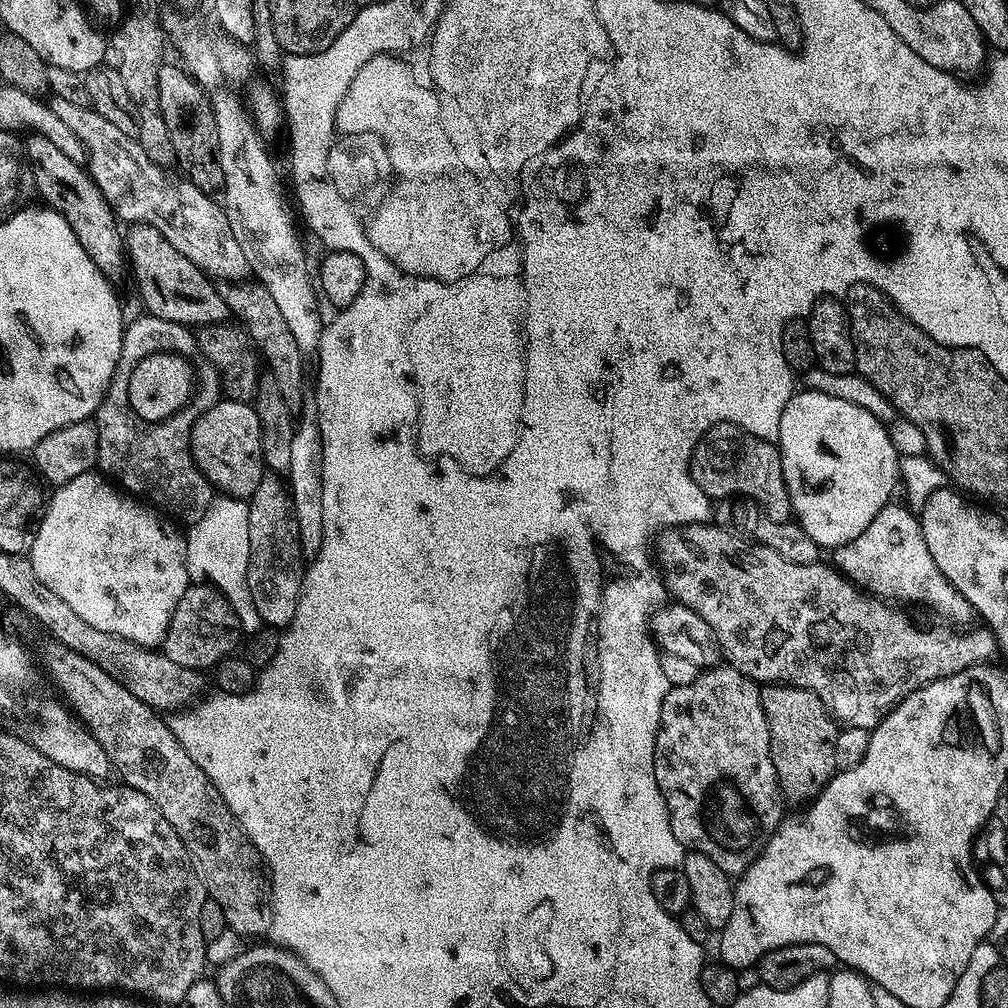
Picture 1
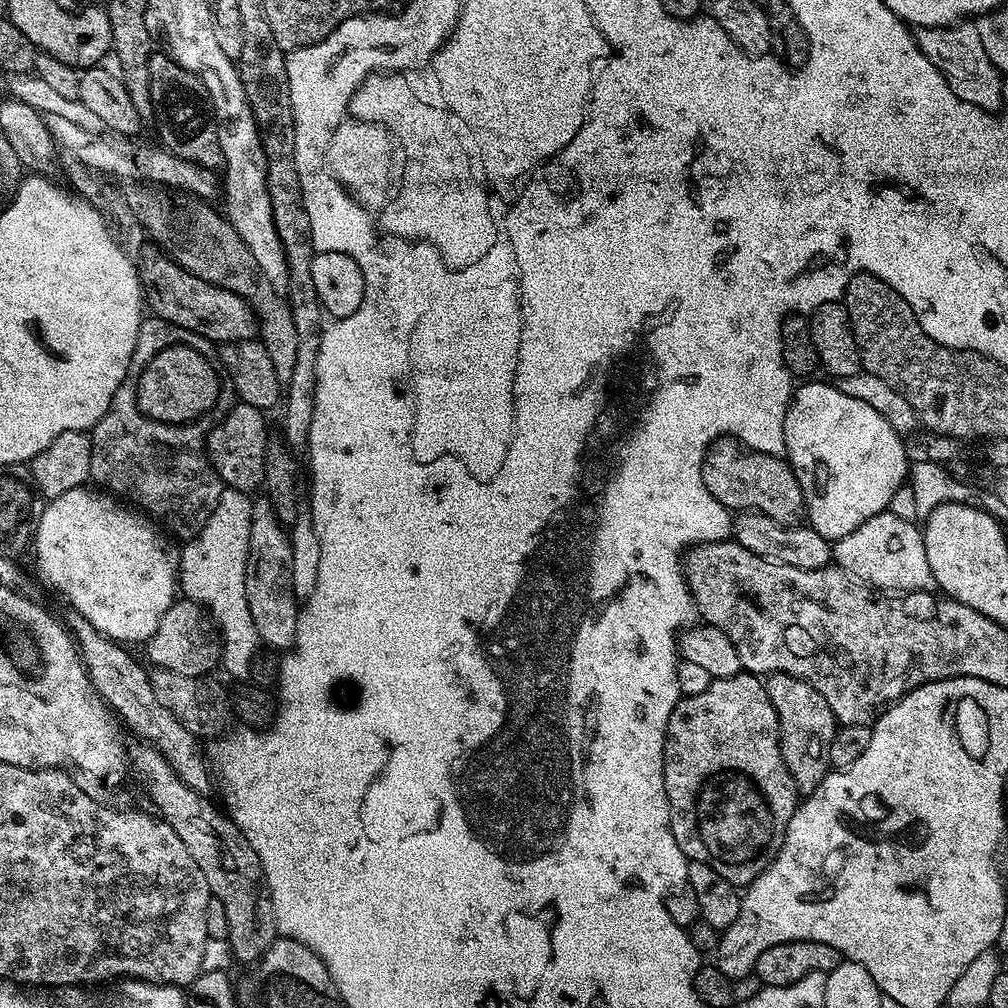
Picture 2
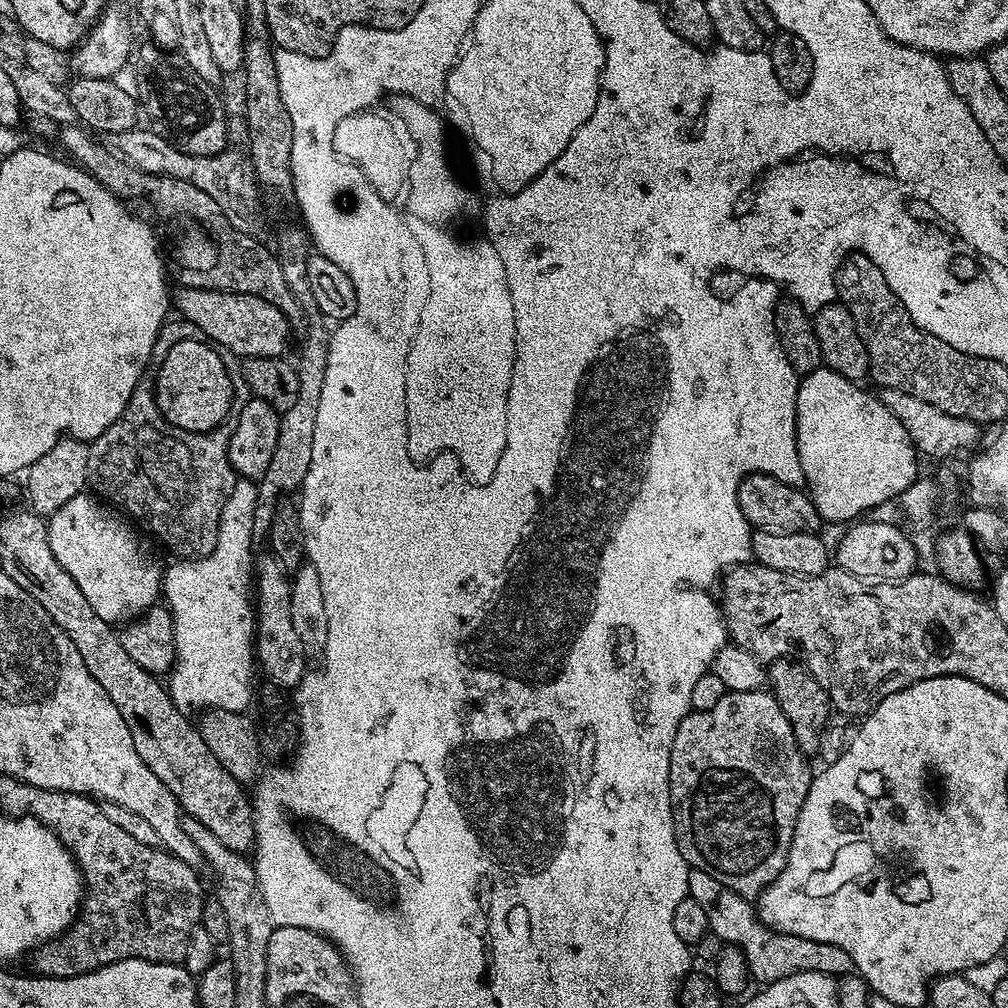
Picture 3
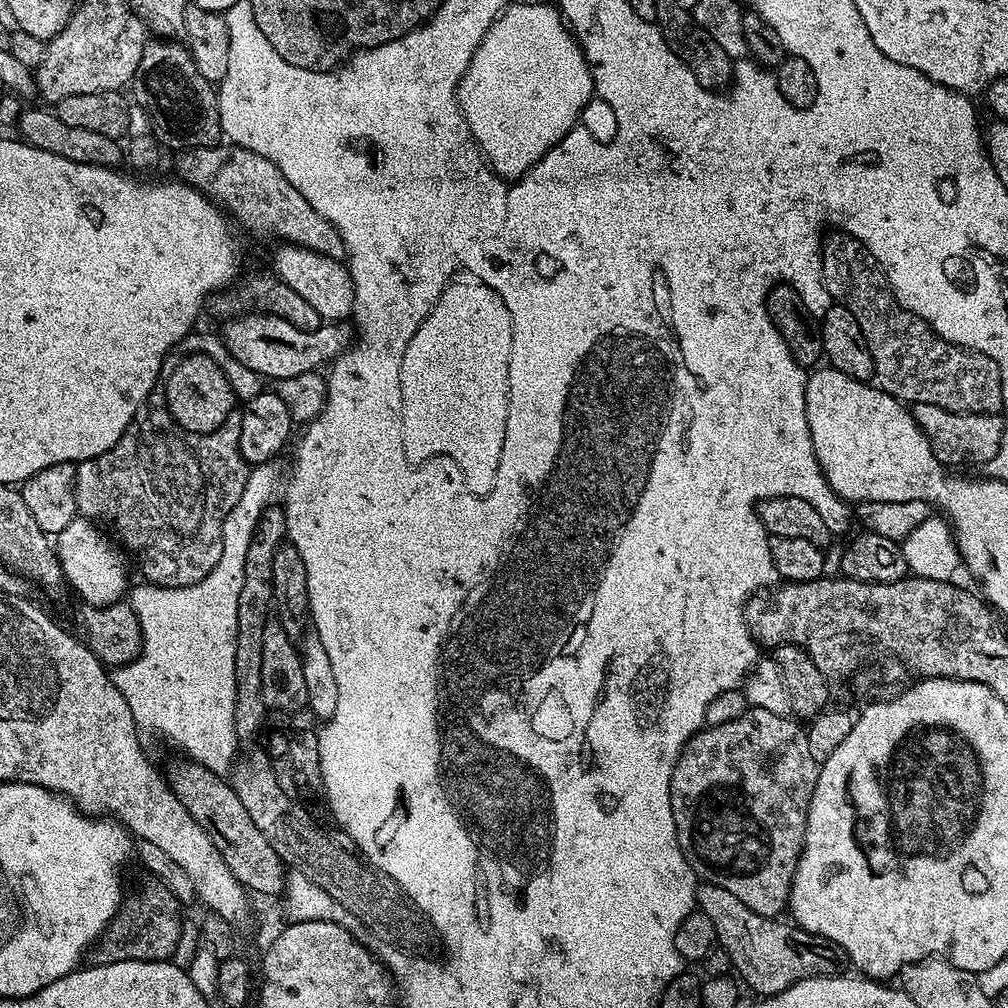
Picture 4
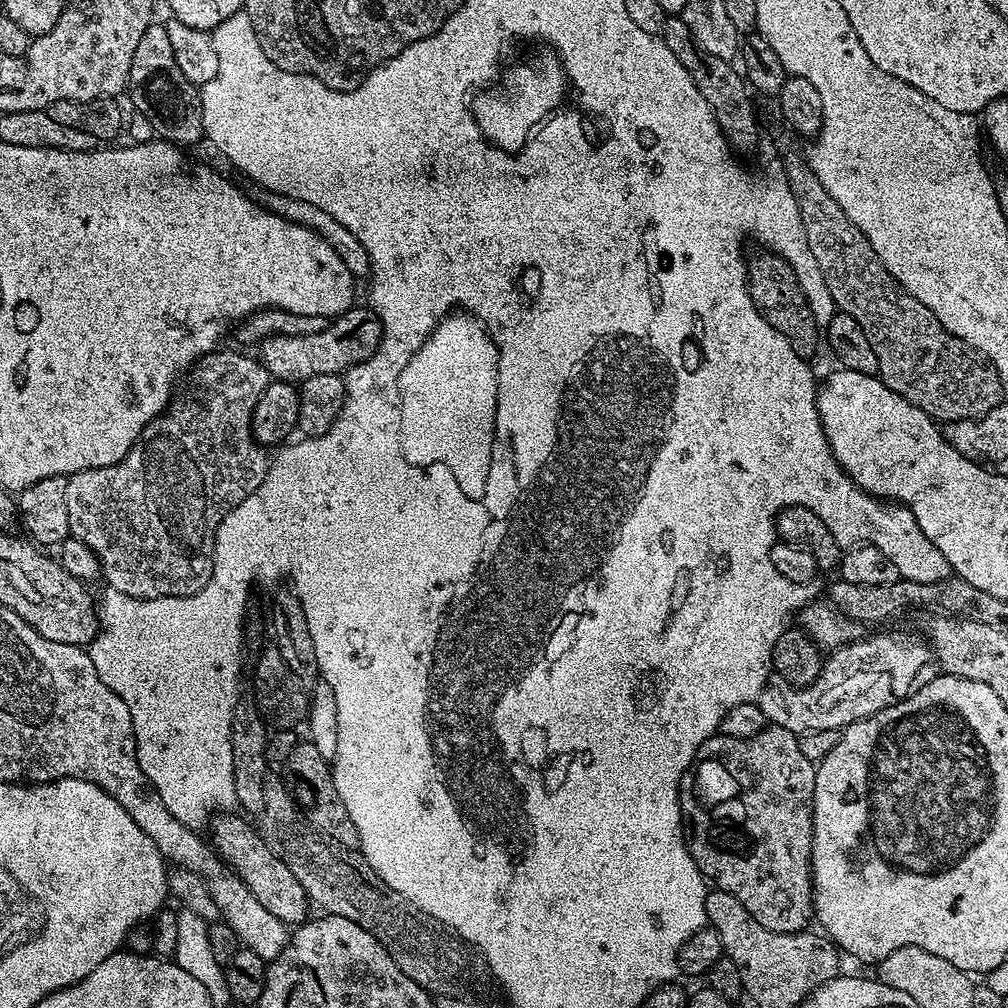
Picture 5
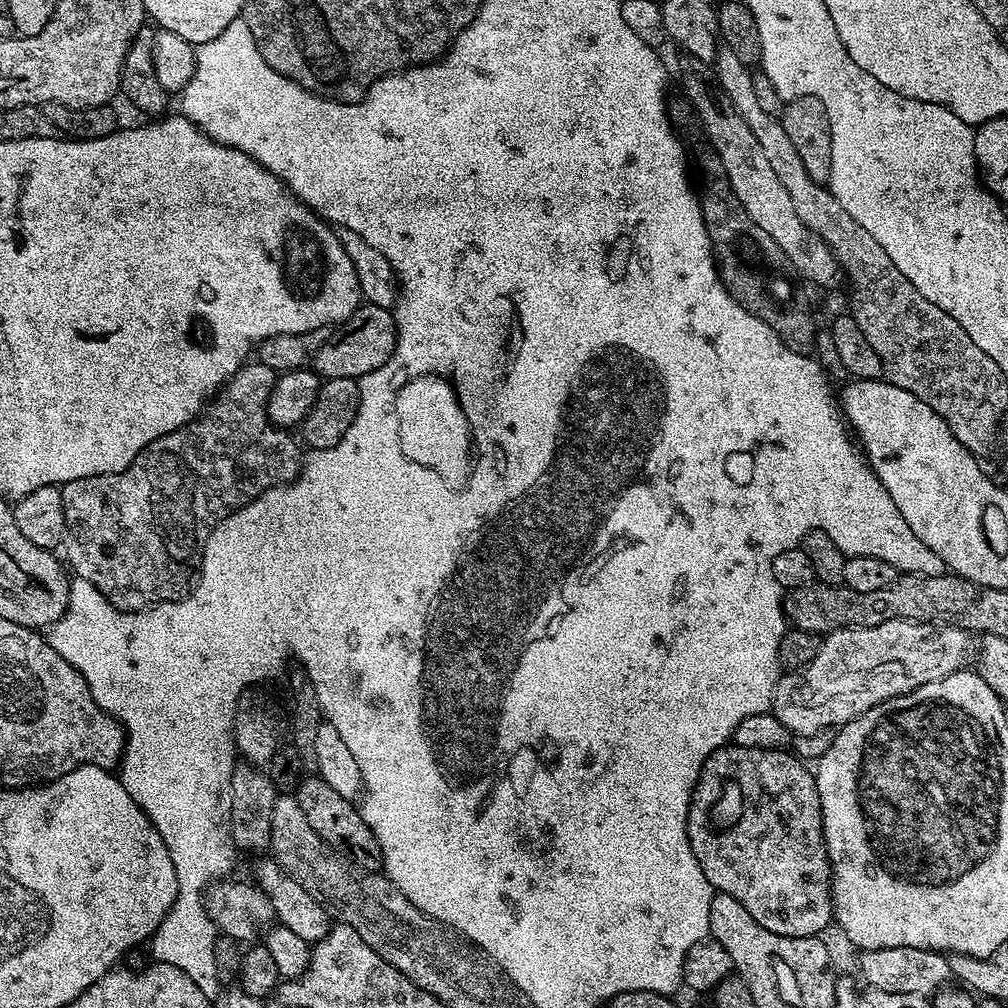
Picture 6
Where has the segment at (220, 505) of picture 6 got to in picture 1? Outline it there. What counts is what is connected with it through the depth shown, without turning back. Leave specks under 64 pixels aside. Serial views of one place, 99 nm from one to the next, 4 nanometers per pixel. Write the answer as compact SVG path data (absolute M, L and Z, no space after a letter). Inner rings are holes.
M128 366L116 371L104 401L94 413L98 430L96 468L115 481L123 491L151 502L157 509L169 508L172 512L180 512L182 519L194 522L202 518L208 509L208 504L214 498L214 489L208 479L196 471L190 450L190 434L196 419L221 399L220 376L208 370L201 380L199 377L198 387L189 403L160 423L152 423L136 416L128 405L127 384L131 372Z

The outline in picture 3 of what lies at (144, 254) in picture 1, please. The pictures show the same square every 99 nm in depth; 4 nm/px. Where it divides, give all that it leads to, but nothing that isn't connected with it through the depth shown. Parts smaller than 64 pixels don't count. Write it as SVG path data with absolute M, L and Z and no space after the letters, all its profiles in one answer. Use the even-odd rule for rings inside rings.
M207 286L202 288L183 288L174 296L174 308L176 308L181 317L189 320L198 326L203 333L208 335L209 341L213 345L219 346L225 353L233 352L239 358L270 358L271 360L283 357L284 351L288 348L288 324L289 317L282 314L282 310L278 310L278 306L274 306L270 302L266 302L262 298L258 298L249 292L216 292Z

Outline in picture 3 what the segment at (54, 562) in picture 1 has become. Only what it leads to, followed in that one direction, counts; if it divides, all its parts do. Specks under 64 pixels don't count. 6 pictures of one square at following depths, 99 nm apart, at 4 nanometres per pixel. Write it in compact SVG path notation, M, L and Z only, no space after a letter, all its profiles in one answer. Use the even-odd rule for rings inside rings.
M81 494L70 498L62 510L47 517L46 523L54 558L58 558L62 570L78 582L78 590L86 594L86 602L90 602L98 618L128 622L143 616L161 599L162 568L140 545L135 530L131 528L133 525L123 515L115 514L120 515L95 495Z

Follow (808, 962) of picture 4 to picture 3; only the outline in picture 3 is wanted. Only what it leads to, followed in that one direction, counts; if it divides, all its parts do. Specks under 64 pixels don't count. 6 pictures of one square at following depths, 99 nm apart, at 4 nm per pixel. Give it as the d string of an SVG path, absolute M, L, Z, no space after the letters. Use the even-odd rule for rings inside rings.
M692 868L688 874L688 896L702 906L708 919L708 931L713 932L725 945L740 949L744 960L748 963L748 974L757 985L767 986L782 978L790 978L790 974L799 972L838 972L853 971L852 959L842 946L830 946L830 942L814 942L810 938L798 938L794 934L775 932L768 928L758 915L755 907L748 908L749 897L739 896L729 888L722 887L714 874L706 874L706 870Z

